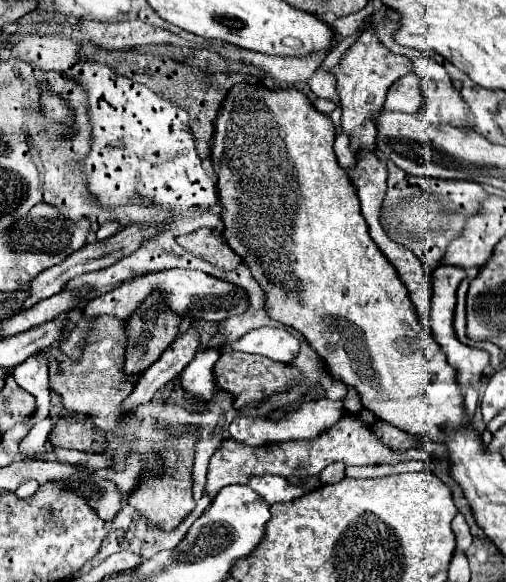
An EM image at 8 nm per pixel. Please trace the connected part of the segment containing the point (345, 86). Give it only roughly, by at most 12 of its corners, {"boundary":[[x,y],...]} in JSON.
{"boundary":[[363,29],[333,69],[341,127],[375,149],[375,115],[411,61]]}

